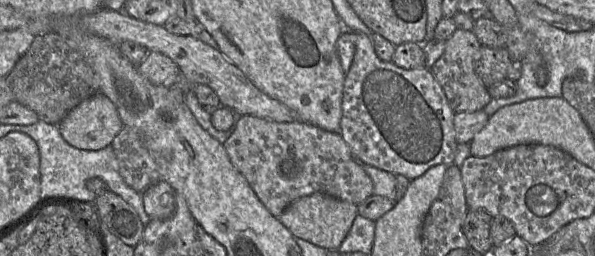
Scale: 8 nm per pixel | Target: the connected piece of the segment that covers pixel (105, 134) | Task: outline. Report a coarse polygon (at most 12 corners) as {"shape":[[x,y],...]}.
{"shape":[[100,92],[58,124],[67,143],[89,151],[111,145],[123,127]]}

